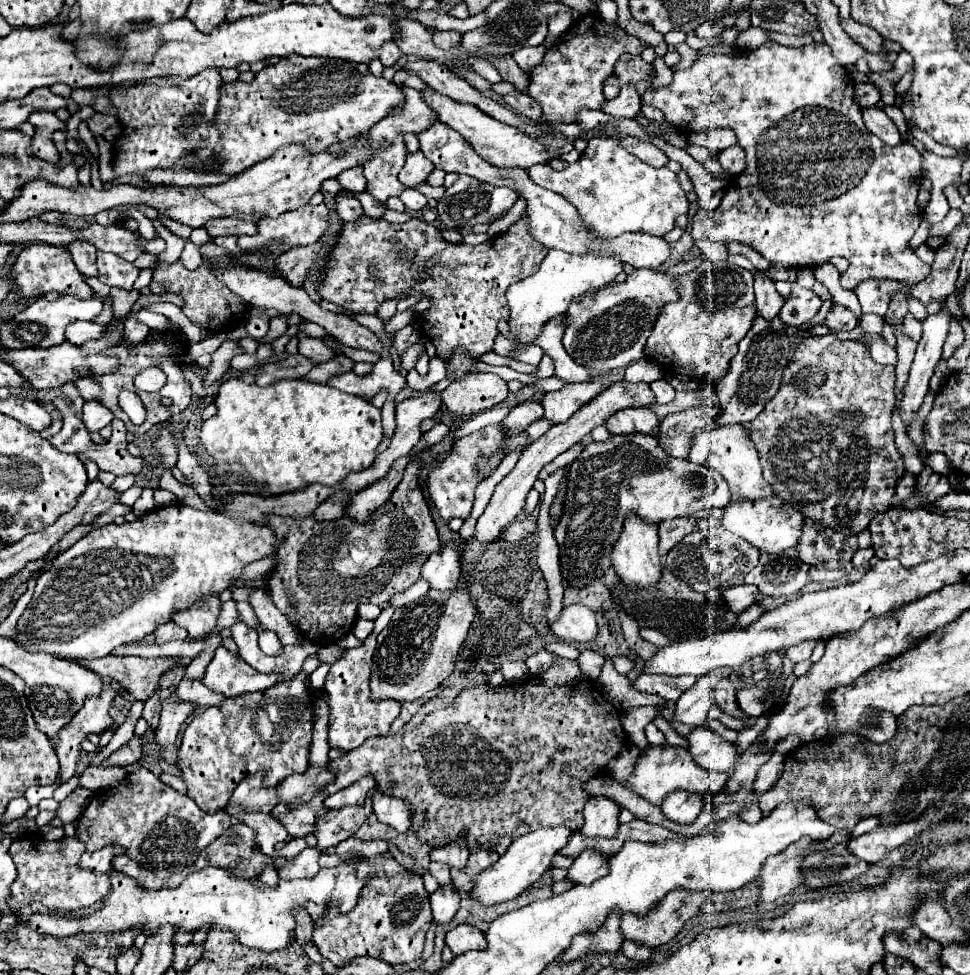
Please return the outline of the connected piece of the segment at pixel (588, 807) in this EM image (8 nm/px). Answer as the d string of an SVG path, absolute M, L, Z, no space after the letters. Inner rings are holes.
M595 796L585 804L585 826L579 830L583 836L613 838L619 830L619 806L605 796Z

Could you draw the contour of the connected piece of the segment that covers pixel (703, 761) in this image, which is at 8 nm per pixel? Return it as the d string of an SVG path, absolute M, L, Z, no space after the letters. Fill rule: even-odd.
M695 728L689 736L689 752L701 768L731 772L737 762L737 746L709 728Z

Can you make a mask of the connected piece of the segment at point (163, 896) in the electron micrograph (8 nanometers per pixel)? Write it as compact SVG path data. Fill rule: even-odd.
M351 856L343 860L339 866L333 868L321 868L317 876L313 878L295 878L285 880L279 878L277 886L257 886L259 876L245 878L237 876L235 872L227 868L205 868L199 872L189 874L181 886L175 888L161 888L155 892L143 890L131 880L129 876L121 872L113 872L109 876L111 890L103 898L103 904L97 912L89 916L79 918L67 918L67 916L51 916L51 914L31 914L25 922L27 928L33 928L41 934L49 934L55 938L67 938L81 932L103 932L103 934L115 934L125 930L141 930L145 934L155 934L157 930L165 926L173 926L175 930L185 932L197 932L201 928L225 928L235 934L235 942L259 948L263 952L275 952L285 950L289 942L295 938L295 910L305 908L309 902L329 906L335 902L343 914L355 908L359 894L363 886L375 876L369 872L365 878L357 876L357 866L363 862L363 856Z

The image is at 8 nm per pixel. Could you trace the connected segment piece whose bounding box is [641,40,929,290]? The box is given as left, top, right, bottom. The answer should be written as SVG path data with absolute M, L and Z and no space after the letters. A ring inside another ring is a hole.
M767 40L763 46L759 46L751 52L749 50L739 52L735 56L719 56L719 54L699 56L691 68L675 70L671 84L667 84L663 88L649 86L641 98L643 104L659 108L665 114L665 120L669 120L677 130L689 134L689 132L705 132L711 128L729 128L737 134L737 144L747 154L745 170L731 180L729 190L725 192L719 208L715 208L711 212L699 210L693 216L693 232L691 232L693 242L707 238L713 242L727 244L727 242L735 240L735 242L751 246L771 264L795 266L795 268L813 268L823 262L829 262L835 256L841 256L841 258L849 260L849 272L843 274L843 288L845 290L853 290L857 284L861 284L869 278L897 278L897 280L909 282L911 286L921 282L923 276L927 276L929 266L925 262L921 262L917 258L917 254L913 250L909 250L909 246L907 246L909 240L913 238L915 230L919 228L921 218L923 218L923 212L917 206L917 194L919 194L919 182L921 182L921 154L909 142L901 142L899 146L887 146L877 136L869 134L869 130L865 128L865 124L861 120L861 106L853 98L853 86L855 86L855 82L853 82L851 74L831 56L831 50L827 48L827 44L813 42L807 46L799 46L799 48L789 48L789 46L783 46L775 40Z

